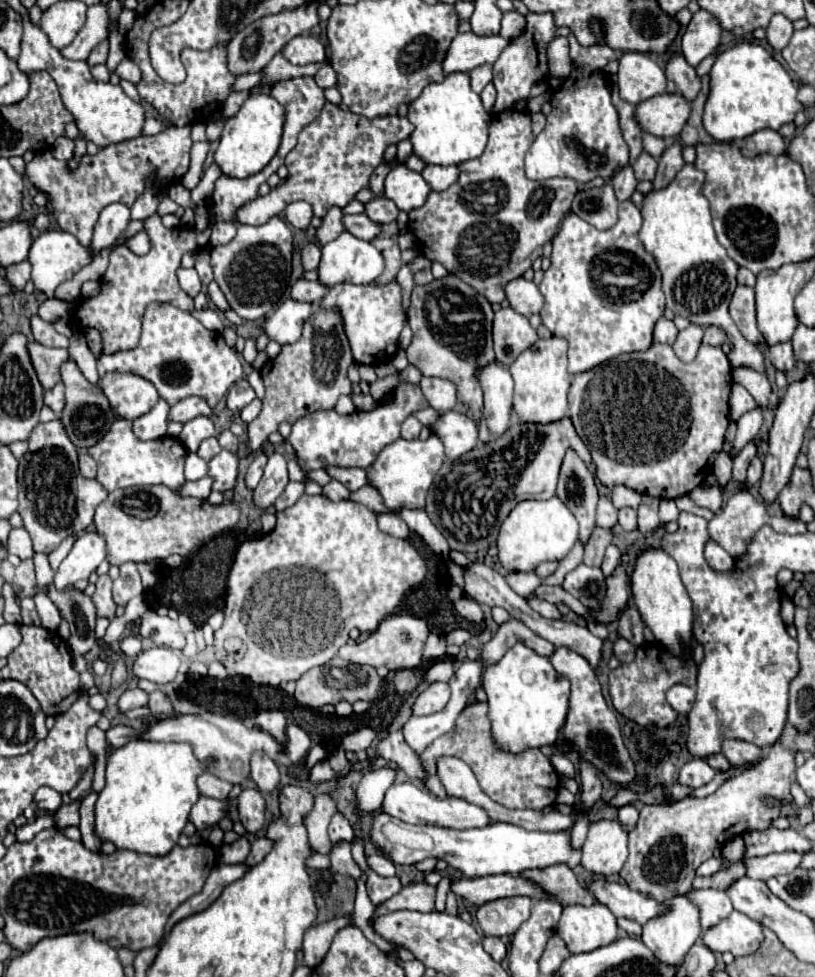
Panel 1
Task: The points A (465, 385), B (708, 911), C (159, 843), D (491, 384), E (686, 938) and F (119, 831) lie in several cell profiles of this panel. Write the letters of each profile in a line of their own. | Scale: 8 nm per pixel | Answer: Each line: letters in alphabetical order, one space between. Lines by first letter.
A
B
C F
D
E

